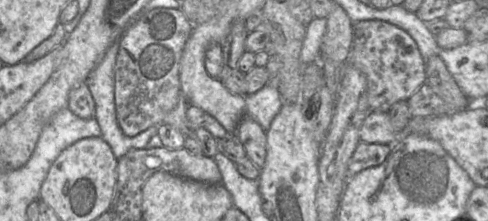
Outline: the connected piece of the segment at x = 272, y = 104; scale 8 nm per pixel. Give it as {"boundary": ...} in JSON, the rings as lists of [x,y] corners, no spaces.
{"boundary":[[[278,75],[270,78],[257,92],[244,96],[246,116],[255,120],[267,131],[274,117],[283,105],[283,99],[278,91]]]}

